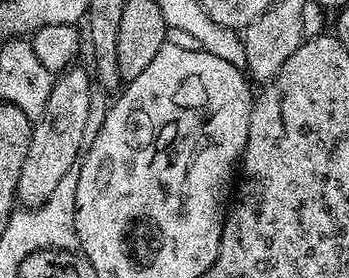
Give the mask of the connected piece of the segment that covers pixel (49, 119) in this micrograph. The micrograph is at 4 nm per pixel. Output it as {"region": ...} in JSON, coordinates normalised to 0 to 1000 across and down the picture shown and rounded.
{"region":[[[221,245],[189,248],[155,288],[123,414],[95,435],[89,529],[77,529],[77,572],[66,572],[66,615],[54,615],[49,662],[46,719],[63,741],[120,737],[178,651],[181,629],[201,622],[235,561],[249,507],[249,385],[261,378],[261,263],[252,245]]]}

